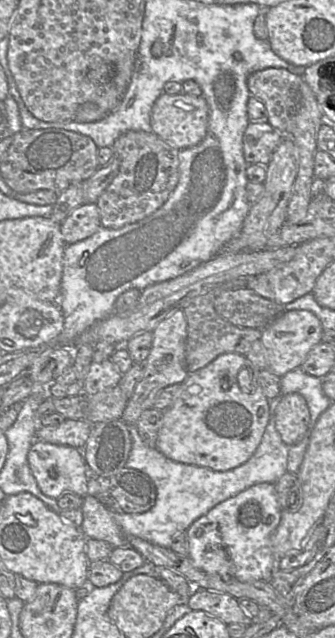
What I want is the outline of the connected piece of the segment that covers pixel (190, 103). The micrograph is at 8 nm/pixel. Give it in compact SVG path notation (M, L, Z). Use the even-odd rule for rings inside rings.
M164 92L157 98L151 111L150 124L152 132L170 146L182 150L198 145L206 136L209 109L201 96L179 93L175 95Z

